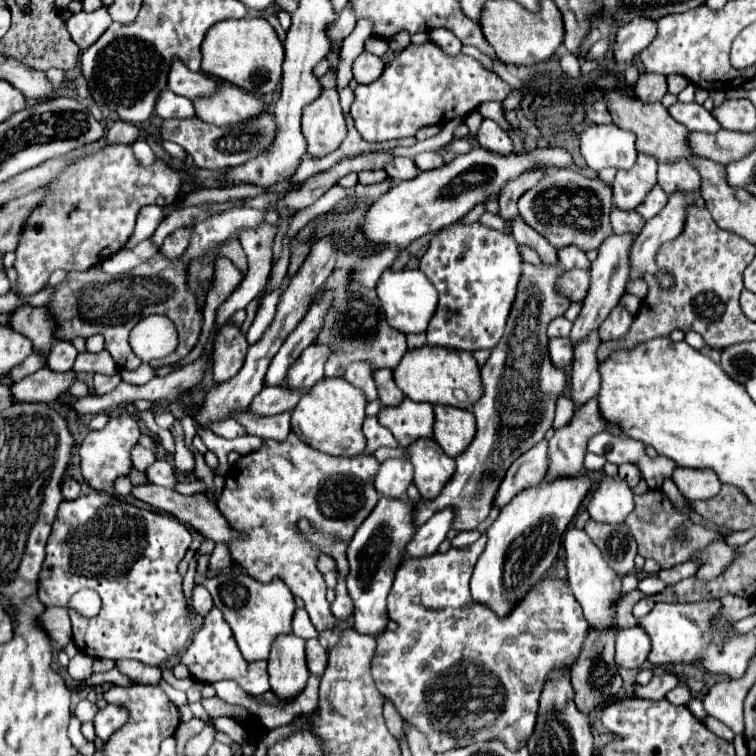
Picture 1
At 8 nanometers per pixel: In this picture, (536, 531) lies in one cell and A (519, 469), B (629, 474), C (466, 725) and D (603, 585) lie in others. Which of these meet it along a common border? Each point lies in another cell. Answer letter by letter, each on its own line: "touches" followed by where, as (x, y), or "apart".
A: touches (522, 490)
B: apart
C: touches (487, 604)
D: touches (562, 538)

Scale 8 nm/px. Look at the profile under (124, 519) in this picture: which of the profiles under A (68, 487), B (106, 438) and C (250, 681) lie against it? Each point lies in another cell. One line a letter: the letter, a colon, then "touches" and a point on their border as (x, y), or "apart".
A: touches (73, 498)
B: touches (102, 491)
C: touches (191, 637)

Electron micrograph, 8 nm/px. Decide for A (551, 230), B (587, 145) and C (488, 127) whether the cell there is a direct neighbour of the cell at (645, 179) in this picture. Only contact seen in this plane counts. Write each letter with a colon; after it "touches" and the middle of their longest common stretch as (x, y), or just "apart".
A: touches (611, 195)
B: touches (632, 167)
C: apart

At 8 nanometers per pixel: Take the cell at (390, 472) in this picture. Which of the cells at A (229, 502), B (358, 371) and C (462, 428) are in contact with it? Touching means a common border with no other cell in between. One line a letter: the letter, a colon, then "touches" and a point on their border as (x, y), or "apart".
A: touches (374, 481)
B: apart
C: apart

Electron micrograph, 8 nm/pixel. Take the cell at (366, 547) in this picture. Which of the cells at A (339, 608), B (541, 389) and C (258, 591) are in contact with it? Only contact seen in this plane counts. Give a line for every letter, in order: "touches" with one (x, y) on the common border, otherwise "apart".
A: touches (349, 596)
B: touches (411, 511)
C: apart

